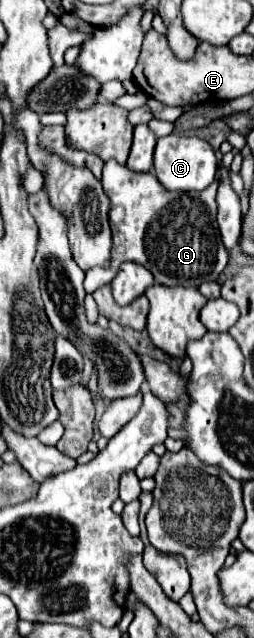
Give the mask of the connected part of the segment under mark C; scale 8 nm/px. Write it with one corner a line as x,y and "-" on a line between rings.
167,135
155,145
155,177
169,191
203,191
217,177
217,157
211,145
195,135

